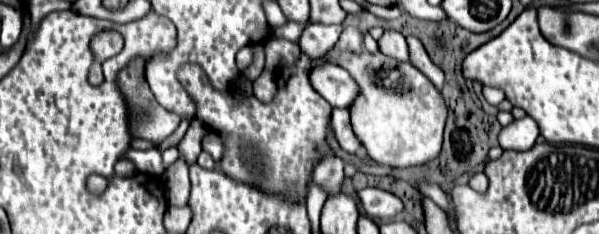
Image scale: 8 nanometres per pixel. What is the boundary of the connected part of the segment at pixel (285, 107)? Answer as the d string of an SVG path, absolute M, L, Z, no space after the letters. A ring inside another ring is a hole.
M300 53L294 65L286 67L282 75L276 77L278 93L270 103L214 89L200 65L182 65L178 69L178 81L196 103L196 119L218 133L226 147L218 165L224 175L270 195L286 195L296 203L306 199L314 167L324 157L334 155L326 141L332 107L310 87L310 69L312 59Z

